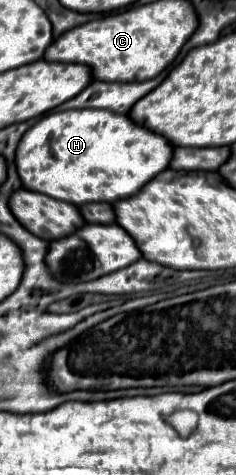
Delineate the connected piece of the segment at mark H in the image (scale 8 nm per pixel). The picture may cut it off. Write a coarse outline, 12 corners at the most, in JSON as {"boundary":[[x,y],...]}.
{"boundary":[[108,110],[52,112],[18,142],[22,186],[134,196],[172,146]]}

